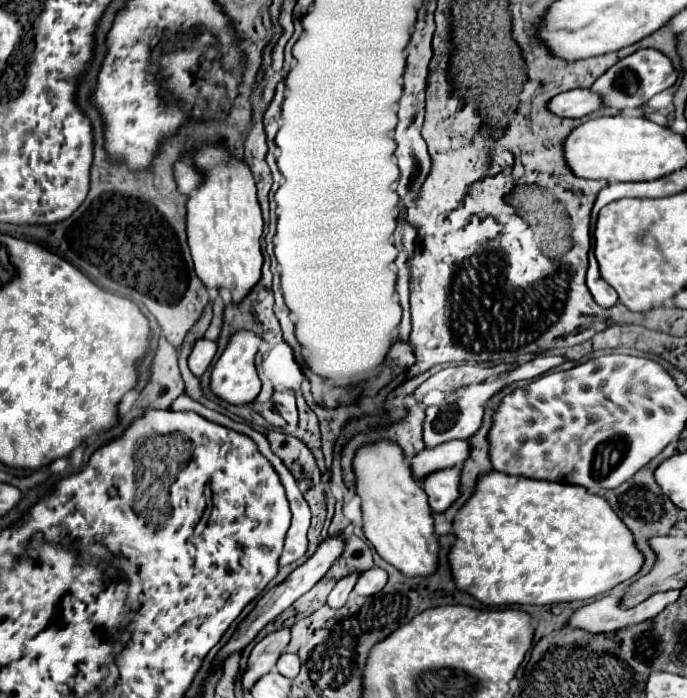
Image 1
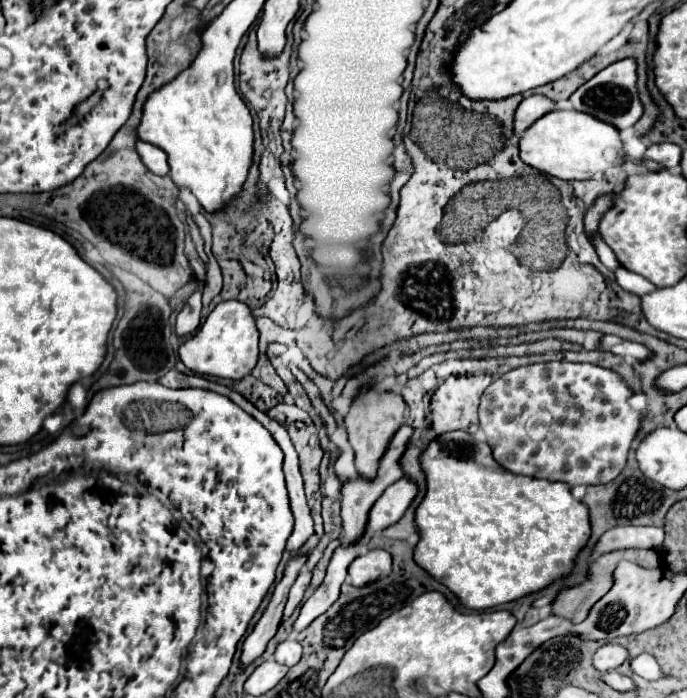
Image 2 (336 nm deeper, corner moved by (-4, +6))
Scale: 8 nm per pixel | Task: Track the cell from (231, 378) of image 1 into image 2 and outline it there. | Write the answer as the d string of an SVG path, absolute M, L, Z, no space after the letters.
M240 300L220 302L198 328L196 336L190 336L180 346L180 360L196 374L242 380L258 362L258 328L252 310Z

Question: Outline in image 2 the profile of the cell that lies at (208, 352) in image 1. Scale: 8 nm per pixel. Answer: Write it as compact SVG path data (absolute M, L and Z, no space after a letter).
M196 290L188 304L182 308L182 312L178 314L176 318L176 334L182 336L182 338L188 338L192 336L200 324L202 324L202 318L200 318L200 310L202 310L202 300L200 300L200 290Z

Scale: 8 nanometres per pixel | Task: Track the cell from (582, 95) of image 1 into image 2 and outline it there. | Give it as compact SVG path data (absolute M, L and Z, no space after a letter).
M534 94L534 96L528 96L520 102L518 110L516 110L516 118L514 118L514 130L516 132L524 132L528 130L538 118L542 118L546 112L552 112L556 110L556 102L550 100L548 96L540 96L540 94Z

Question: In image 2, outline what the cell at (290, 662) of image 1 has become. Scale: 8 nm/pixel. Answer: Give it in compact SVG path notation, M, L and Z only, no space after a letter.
M284 640L274 652L276 662L284 666L294 666L300 660L300 656L302 656L302 646L296 640Z

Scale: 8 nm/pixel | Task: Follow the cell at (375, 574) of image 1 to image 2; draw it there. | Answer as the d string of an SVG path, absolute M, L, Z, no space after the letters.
M368 550L350 564L348 574L354 586L364 586L370 584L372 580L388 576L390 568L392 568L392 558L386 550Z

